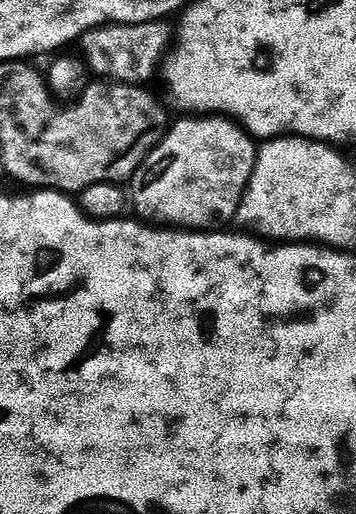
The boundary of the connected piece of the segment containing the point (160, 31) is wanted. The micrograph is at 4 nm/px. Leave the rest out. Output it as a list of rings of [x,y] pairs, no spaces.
[[[164,19],[144,20],[134,24],[101,24],[87,30],[79,41],[79,55],[86,68],[97,78],[123,84],[144,85],[158,71],[171,44],[171,28]]]

